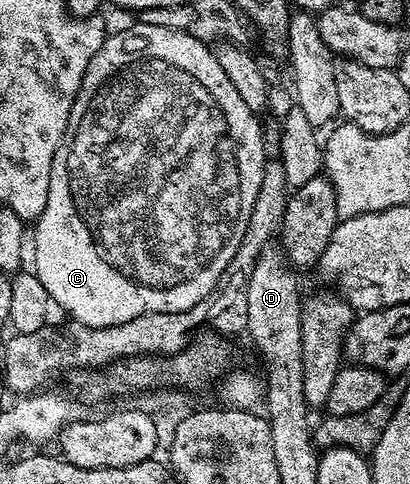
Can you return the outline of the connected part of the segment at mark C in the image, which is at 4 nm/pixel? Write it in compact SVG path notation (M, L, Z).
M133 22L129 28L124 28L121 32L113 31L102 42L102 50L98 50L98 54L94 54L94 58L90 58L90 66L86 66L82 86L78 90L78 94L74 98L74 106L70 110L66 134L54 154L54 166L50 168L50 190L46 198L46 206L42 210L39 220L34 224L34 228L36 228L35 276L49 292L51 303L57 309L60 307L62 311L69 312L67 315L71 319L77 320L79 324L95 328L118 326L124 320L138 318L147 312L185 312L190 310L190 306L202 302L202 298L206 298L216 289L216 283L222 270L226 270L230 258L234 258L234 250L238 250L238 242L242 242L242 234L246 234L246 222L250 222L250 210L254 210L254 198L258 198L258 190L262 186L262 170L265 159L263 129L257 113L252 112L250 106L246 106L246 102L242 102L242 94L238 94L238 90L234 90L234 82L230 82L230 78L226 78L226 70L222 70L222 66L216 60L215 51L205 41L195 40L190 34L178 30L166 30L166 26L150 26L139 22Z

